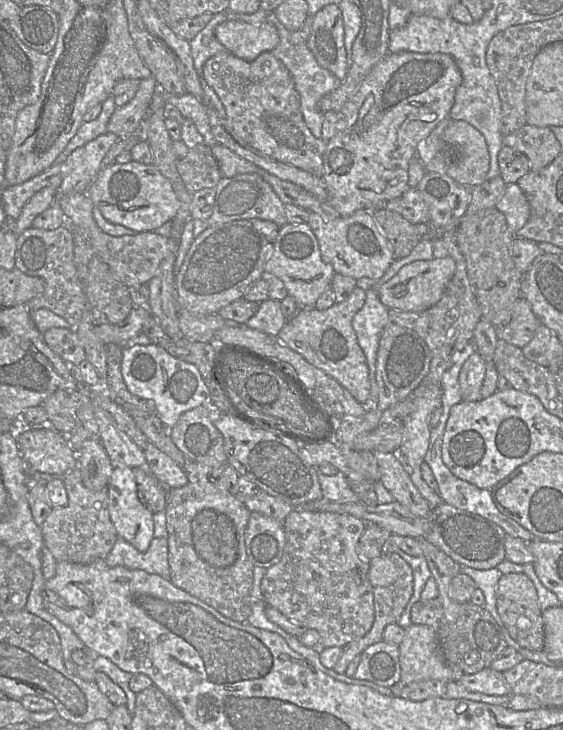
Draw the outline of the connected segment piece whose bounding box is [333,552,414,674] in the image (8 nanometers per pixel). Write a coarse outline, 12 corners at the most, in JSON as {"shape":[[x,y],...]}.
{"shape":[[397,553],[390,586],[376,587],[369,632],[342,648],[334,666],[345,674],[353,658],[383,640],[413,594],[413,571]]}

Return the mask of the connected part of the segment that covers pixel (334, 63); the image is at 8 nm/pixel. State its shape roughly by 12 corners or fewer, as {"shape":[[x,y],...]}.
{"shape":[[336,4],[313,16],[308,46],[319,65],[348,73],[344,24]]}

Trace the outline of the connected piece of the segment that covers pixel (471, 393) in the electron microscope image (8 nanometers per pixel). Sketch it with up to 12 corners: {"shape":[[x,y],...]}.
{"shape":[[474,352],[462,365],[462,401],[481,400],[486,363]]}

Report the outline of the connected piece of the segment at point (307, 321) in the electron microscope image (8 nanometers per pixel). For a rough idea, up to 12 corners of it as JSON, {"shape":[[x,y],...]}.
{"shape":[[367,284],[300,308],[277,336],[360,404],[371,386],[352,321]]}

